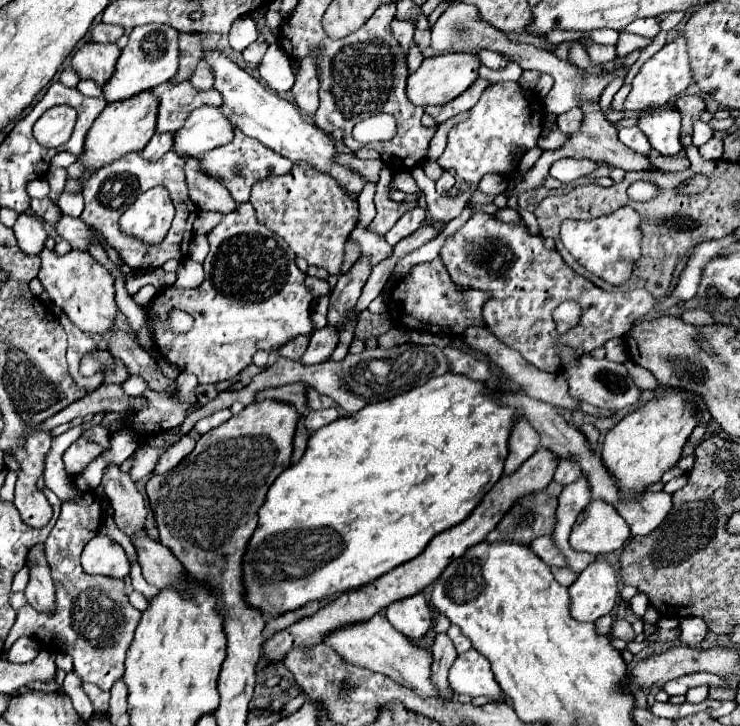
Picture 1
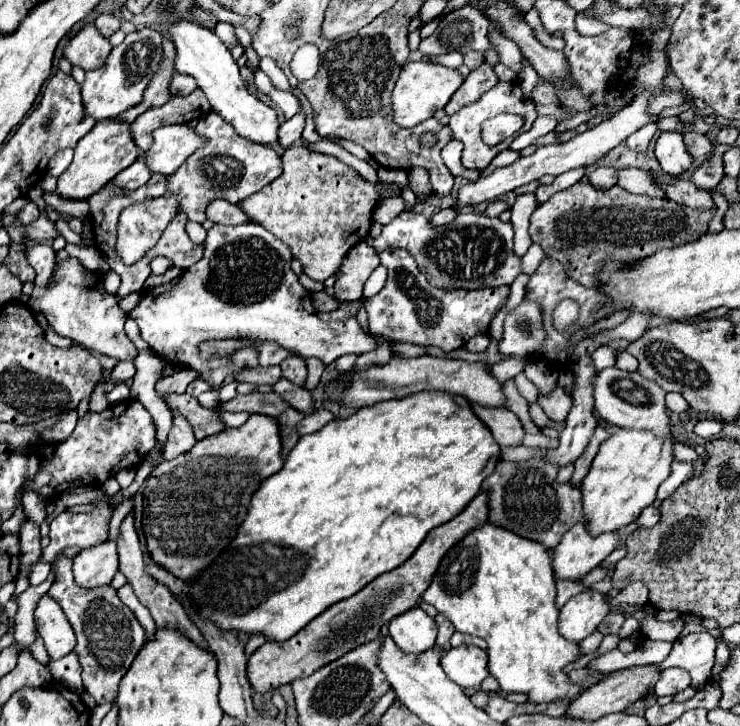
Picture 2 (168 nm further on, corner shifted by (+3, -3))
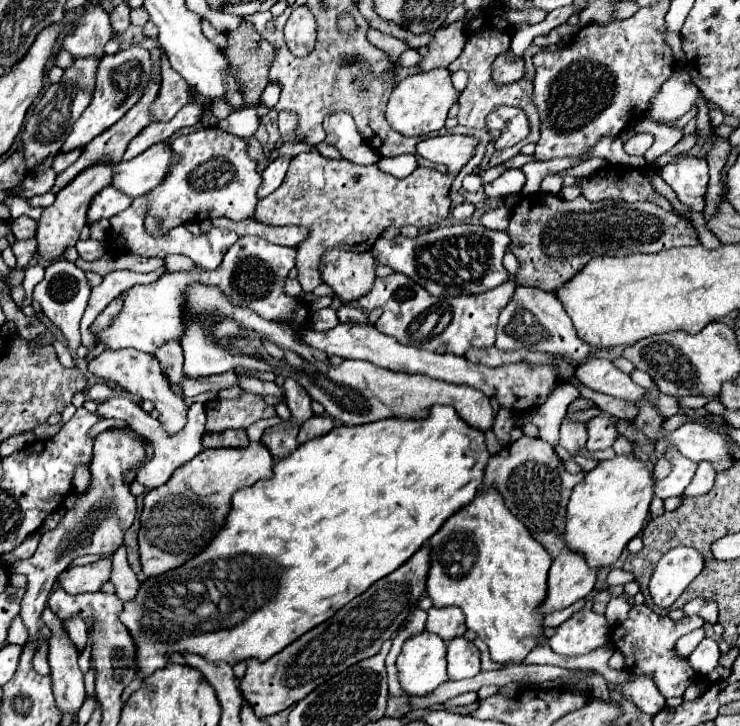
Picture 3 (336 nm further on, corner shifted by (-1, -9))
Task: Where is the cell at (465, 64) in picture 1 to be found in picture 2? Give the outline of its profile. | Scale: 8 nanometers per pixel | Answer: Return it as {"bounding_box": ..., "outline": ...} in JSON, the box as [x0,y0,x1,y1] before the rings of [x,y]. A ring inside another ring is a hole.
{"bounding_box":[392,60,464,128],"outline":[[[420,60],[420,62],[408,62],[402,72],[400,78],[396,82],[396,88],[392,92],[392,110],[394,110],[394,122],[402,128],[412,128],[428,118],[432,118],[432,114],[440,108],[444,108],[450,100],[450,96],[462,86],[464,78],[446,66],[440,64],[432,64],[428,60]]]}

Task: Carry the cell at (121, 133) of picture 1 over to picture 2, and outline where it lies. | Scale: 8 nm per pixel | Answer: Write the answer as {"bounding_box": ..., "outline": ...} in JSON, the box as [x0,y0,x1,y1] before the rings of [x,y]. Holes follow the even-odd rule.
{"bounding_box":[56,120,140,200],"outline":[[[104,120],[98,122],[92,132],[88,132],[80,144],[74,150],[74,160],[66,168],[66,172],[58,178],[56,194],[64,200],[86,200],[94,192],[98,192],[102,186],[106,186],[116,172],[122,172],[140,156],[140,150],[136,144],[132,144],[130,138],[130,124],[120,124],[118,120]]]}

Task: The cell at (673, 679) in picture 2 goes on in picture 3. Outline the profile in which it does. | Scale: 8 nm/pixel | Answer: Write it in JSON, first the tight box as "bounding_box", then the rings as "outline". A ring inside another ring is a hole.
{"bounding_box":[610,604,704,698],"outline":[[[640,604],[640,606],[632,606],[626,622],[610,630],[610,640],[626,656],[628,670],[636,674],[652,674],[660,694],[664,698],[672,698],[672,696],[682,696],[684,690],[694,682],[694,676],[696,676],[686,660],[676,658],[672,654],[672,648],[680,636],[696,628],[702,628],[702,624],[704,620],[700,616],[686,616],[682,620],[672,620],[670,616],[656,614],[646,604]]]}

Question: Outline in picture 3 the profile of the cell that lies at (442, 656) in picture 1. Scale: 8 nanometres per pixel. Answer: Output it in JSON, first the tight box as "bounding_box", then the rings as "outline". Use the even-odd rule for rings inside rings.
{"bounding_box":[426,606,466,642],"outline":[[[432,606],[428,610],[426,630],[438,634],[444,642],[450,642],[452,638],[458,638],[466,632],[464,614],[456,606],[448,606],[448,608],[434,608]]]}

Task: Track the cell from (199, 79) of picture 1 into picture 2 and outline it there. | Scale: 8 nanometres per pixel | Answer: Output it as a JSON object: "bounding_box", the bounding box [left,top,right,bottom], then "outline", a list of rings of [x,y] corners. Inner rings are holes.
{"bounding_box":[170,72,196,96],"outline":[[[174,72],[172,74],[170,96],[188,96],[194,90],[196,90],[196,82],[192,80],[192,76],[184,76],[180,72]]]}

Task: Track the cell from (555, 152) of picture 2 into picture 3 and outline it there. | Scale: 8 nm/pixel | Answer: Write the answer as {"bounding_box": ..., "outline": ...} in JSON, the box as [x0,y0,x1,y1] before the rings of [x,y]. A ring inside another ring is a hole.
{"bounding_box":[542,174,564,194],"outline":[[[550,174],[542,180],[544,194],[560,194],[562,186],[564,186],[564,174]]]}

